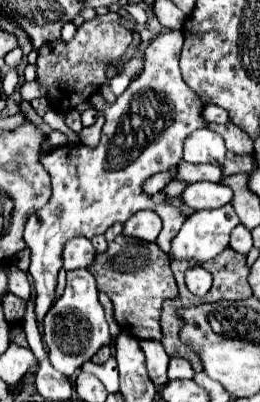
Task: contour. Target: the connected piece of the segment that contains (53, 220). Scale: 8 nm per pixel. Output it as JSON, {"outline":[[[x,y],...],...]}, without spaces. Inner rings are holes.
{"outline":[[[181,31],[161,33],[159,37],[155,37],[145,47],[145,53],[143,53],[145,55],[145,69],[129,83],[129,87],[125,89],[123,95],[119,95],[113,103],[107,103],[99,91],[91,95],[91,99],[89,99],[91,107],[95,107],[99,113],[105,115],[101,139],[99,139],[99,145],[95,149],[91,149],[83,143],[79,143],[75,147],[73,147],[73,143],[67,143],[65,147],[55,147],[49,153],[41,155],[39,161],[51,177],[51,199],[43,209],[31,213],[27,219],[27,225],[25,225],[25,243],[31,249],[29,275],[33,277],[35,291],[37,291],[37,299],[35,299],[37,321],[41,321],[47,315],[47,311],[53,303],[53,295],[55,295],[55,287],[57,287],[57,275],[61,271],[61,247],[69,239],[73,239],[73,237],[91,239],[95,235],[105,233],[117,221],[125,223],[139,209],[151,209],[163,221],[163,229],[161,229],[156,243],[165,253],[169,253],[171,241],[175,239],[181,225],[185,223],[185,219],[187,219],[185,211],[181,211],[179,207],[173,207],[166,202],[155,205],[151,201],[151,197],[143,191],[143,183],[151,175],[155,175],[159,171],[167,171],[169,167],[173,167],[181,161],[181,147],[183,147],[185,137],[189,133],[193,133],[195,129],[201,129],[207,125],[201,117],[201,109],[203,109],[201,99],[197,99],[197,95],[187,87],[187,83],[181,77],[181,69],[179,69],[181,45],[183,45],[183,33]]]}

